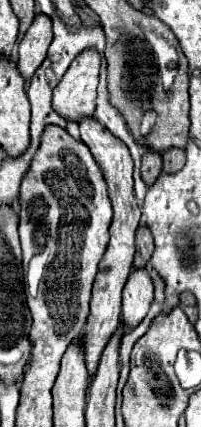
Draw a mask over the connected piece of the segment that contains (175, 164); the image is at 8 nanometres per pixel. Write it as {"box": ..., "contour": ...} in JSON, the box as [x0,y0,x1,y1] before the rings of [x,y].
{"box":[163,149,185,173],"contour":[[[169,149],[163,153],[163,173],[177,173],[185,165],[183,149]]]}

